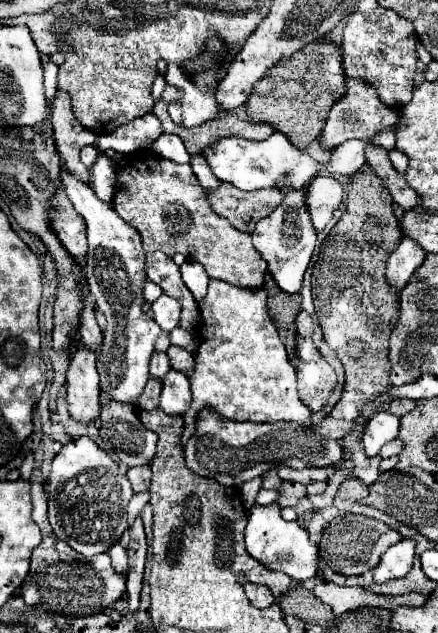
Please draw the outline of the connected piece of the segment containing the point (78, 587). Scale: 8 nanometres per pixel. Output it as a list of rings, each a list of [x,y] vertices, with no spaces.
[[[34,469],[30,475],[30,491],[32,491],[32,503],[34,503],[34,521],[42,531],[42,543],[32,551],[32,565],[30,573],[26,575],[20,595],[26,601],[26,605],[40,605],[50,613],[60,615],[94,615],[106,609],[112,601],[118,601],[126,591],[126,577],[114,573],[112,567],[106,567],[102,571],[96,571],[90,563],[82,561],[82,555],[72,551],[66,543],[60,543],[56,535],[52,533],[52,527],[48,523],[46,513],[46,493],[42,491],[42,473],[40,469]]]

